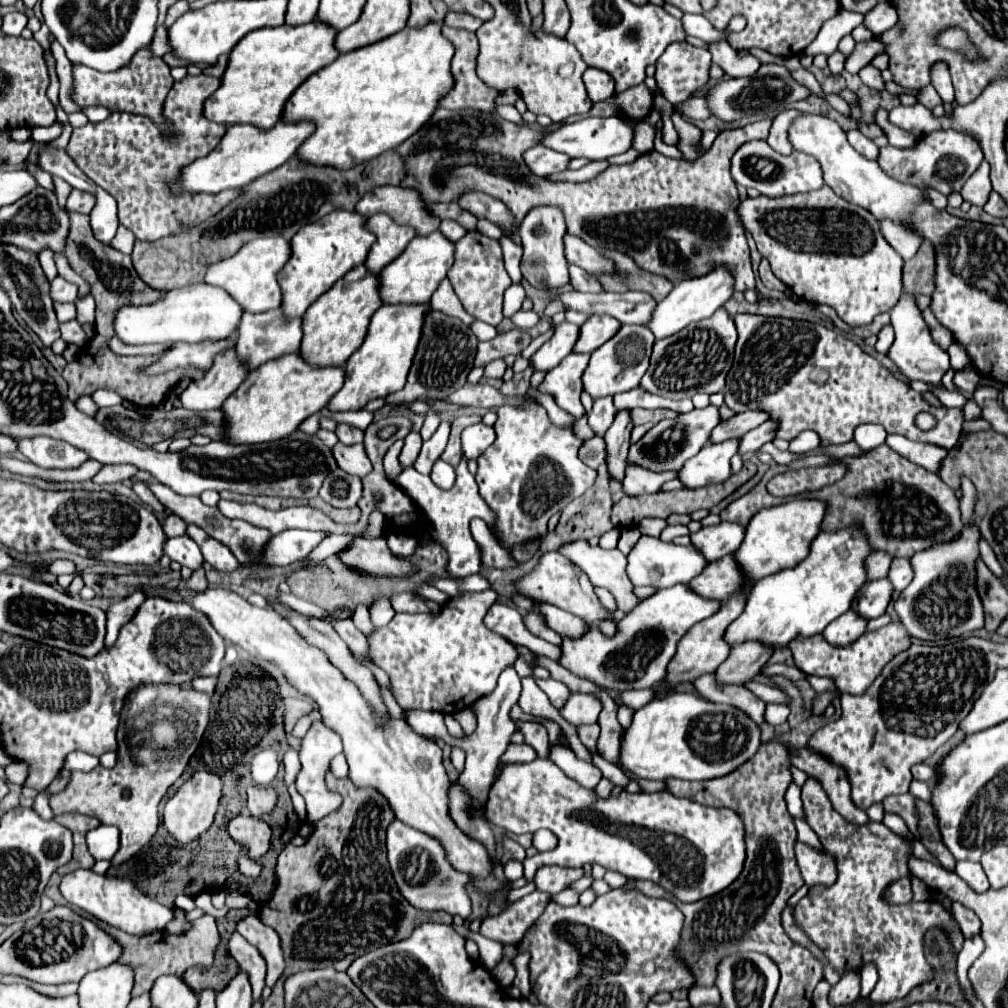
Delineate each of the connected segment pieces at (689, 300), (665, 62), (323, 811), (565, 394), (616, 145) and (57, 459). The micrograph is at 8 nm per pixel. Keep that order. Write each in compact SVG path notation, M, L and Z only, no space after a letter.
M718 266L700 278L678 282L672 288L672 292L658 304L658 310L654 310L654 318L646 326L654 332L656 340L672 336L692 322L710 318L718 308L722 308L732 298L732 294L734 294L734 276L726 266Z
M672 42L668 46L668 50L662 54L662 58L658 58L655 67L656 84L658 88L662 88L664 98L672 104L672 106L680 106L684 104L696 90L706 88L706 84L710 82L710 65L712 62L711 54L708 54L706 48L696 48L688 42Z
M314 722L308 730L308 734L302 738L302 750L300 750L300 762L302 762L302 770L296 778L296 790L298 794L304 798L306 802L306 810L308 810L308 822L314 824L318 820L322 820L324 816L332 814L334 810L338 810L342 806L342 796L334 794L332 790L326 790L324 784L324 774L330 768L330 760L342 752L342 740L340 736L326 728L322 722Z
M568 354L554 370L550 370L544 378L544 382L538 386L540 392L552 394L556 404L572 414L576 420L586 416L584 406L580 404L580 392L582 392L582 374L588 366L590 354Z
M584 118L570 126L562 126L556 132L546 134L542 140L544 146L570 154L572 158L590 158L590 160L608 160L614 154L622 154L632 146L634 128L626 124L622 118Z
M36 436L36 438L14 438L18 442L18 450L36 466L42 468L78 468L82 462L88 460L88 456L54 438L46 436Z

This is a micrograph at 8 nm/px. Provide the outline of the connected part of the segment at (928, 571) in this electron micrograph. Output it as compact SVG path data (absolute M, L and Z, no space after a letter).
M972 522L968 526L962 526L960 534L954 540L920 550L910 558L914 566L914 580L908 588L900 592L900 598L896 600L894 608L912 638L922 640L926 644L936 644L946 638L962 638L984 626L984 608L976 592L974 576L976 562L980 558L978 542L980 530Z

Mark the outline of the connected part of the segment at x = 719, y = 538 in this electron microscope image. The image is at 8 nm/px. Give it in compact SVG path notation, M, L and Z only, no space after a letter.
M720 522L718 526L704 526L696 534L692 534L692 544L702 550L708 562L720 560L726 554L738 550L746 534L746 526L738 522Z

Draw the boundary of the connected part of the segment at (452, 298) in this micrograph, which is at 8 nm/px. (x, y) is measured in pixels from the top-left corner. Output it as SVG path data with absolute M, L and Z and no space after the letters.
M444 280L444 282L440 284L440 288L434 292L434 296L432 296L430 302L432 302L432 308L436 308L436 310L440 310L440 312L444 312L444 314L448 314L448 316L456 316L456 318L460 318L466 326L472 326L474 316L470 316L470 314L464 310L464 306L460 304L460 300L458 300L458 296L454 294L454 290L452 290L452 286L450 286L448 280Z

